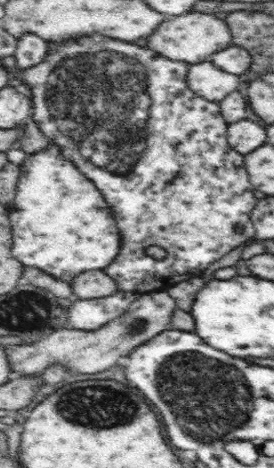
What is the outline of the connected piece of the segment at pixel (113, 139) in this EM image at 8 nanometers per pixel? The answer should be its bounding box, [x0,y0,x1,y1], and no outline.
[16,35,258,295]

